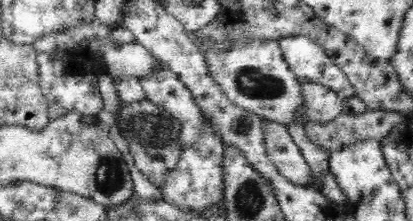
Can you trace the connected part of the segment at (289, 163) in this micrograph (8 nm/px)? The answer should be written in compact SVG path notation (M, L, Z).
M264 119L263 131L270 162L294 186L308 187L310 167L285 125Z

